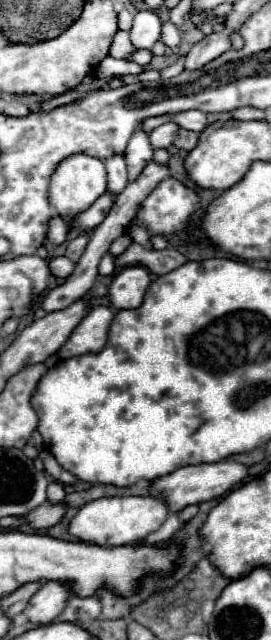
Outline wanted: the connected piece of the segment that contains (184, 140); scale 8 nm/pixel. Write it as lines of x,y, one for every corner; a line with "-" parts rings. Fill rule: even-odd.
178,130
178,134
176,134
176,140
174,140
174,146
190,152
190,150
196,146
196,142
198,142
198,134
196,134
196,132

